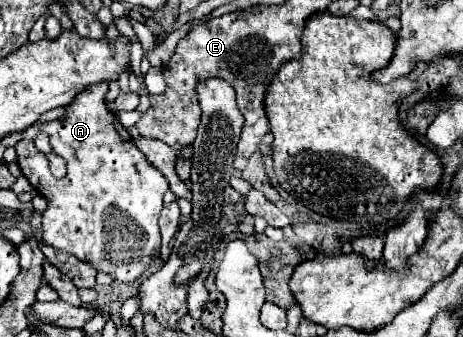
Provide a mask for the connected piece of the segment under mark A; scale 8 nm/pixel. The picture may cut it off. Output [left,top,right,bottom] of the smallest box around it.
[16,81,168,283]

